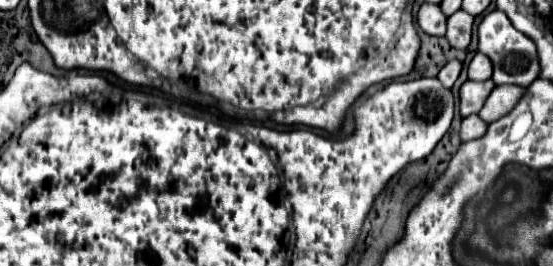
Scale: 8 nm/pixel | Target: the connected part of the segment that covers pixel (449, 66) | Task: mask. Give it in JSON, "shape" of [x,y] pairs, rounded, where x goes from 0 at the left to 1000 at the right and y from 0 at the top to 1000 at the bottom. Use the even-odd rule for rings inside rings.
{"shape":[[[830,226],[808,233],[808,241],[797,256],[797,271],[794,271],[790,293],[797,301],[797,316],[805,316],[805,331],[819,331],[823,301],[826,301],[830,278],[834,278],[834,256],[837,256],[837,241],[834,241]]]}

